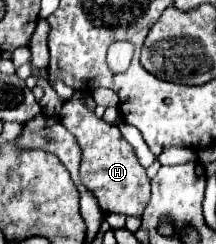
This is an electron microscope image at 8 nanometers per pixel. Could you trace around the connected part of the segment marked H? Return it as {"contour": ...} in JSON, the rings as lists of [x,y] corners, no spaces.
{"contour":[[[72,96],[72,100],[64,104],[60,122],[76,136],[82,148],[80,180],[98,198],[102,212],[140,218],[150,200],[150,180],[146,176],[146,168],[138,162],[134,148],[122,138],[118,126],[96,118],[94,112],[82,104],[82,96]]]}

